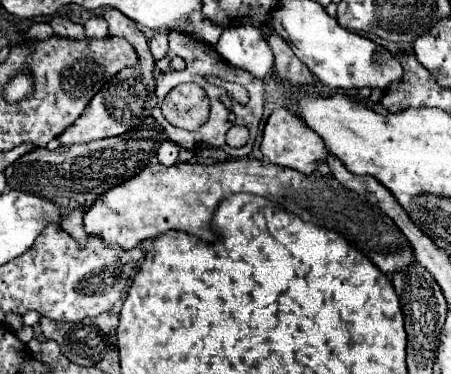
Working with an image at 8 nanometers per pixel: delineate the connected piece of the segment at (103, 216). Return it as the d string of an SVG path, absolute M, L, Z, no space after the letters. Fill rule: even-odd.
M250 157L228 159L212 165L178 163L168 169L164 165L146 167L136 177L100 195L88 213L84 213L84 229L86 233L100 233L106 243L120 245L124 249L132 249L170 229L198 235L204 241L216 241L218 237L210 225L212 215L218 203L234 193L264 195L276 205L296 213L302 221L338 231L384 275L404 271L416 263L414 251L396 223L392 223L392 219L388 219L388 215L384 215L378 207L364 201L364 197L340 185L334 177L302 175L294 169L276 167Z

